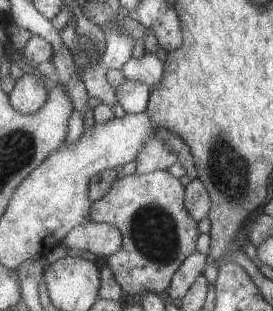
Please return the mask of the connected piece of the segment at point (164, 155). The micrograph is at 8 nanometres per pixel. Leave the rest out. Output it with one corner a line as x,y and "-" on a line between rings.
155,125
153,139
143,147
137,159
137,171
139,174
149,174
158,170
168,170
179,162
179,156
157,133
160,126

